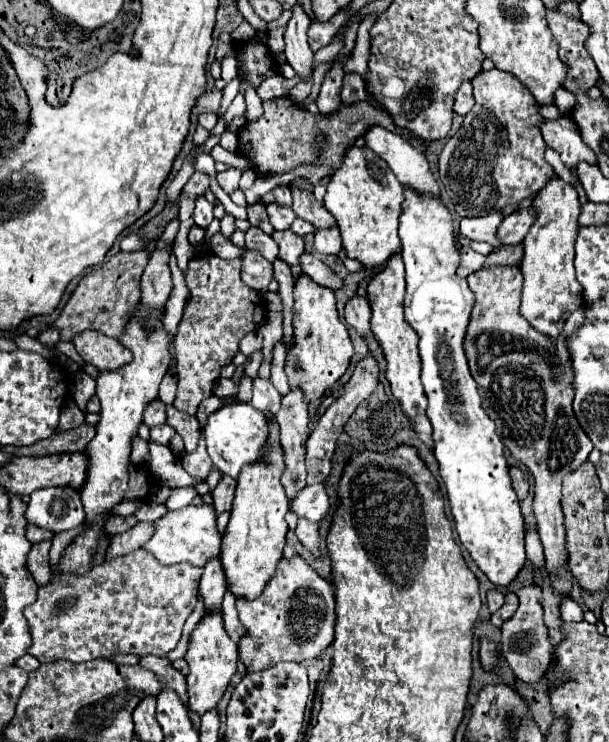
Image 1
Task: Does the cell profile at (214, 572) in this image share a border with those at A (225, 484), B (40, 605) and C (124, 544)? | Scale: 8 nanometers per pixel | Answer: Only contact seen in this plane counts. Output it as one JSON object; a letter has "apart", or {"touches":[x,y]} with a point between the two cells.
{"A":"apart","B":{"touches":[200,580]},"C":"apart"}

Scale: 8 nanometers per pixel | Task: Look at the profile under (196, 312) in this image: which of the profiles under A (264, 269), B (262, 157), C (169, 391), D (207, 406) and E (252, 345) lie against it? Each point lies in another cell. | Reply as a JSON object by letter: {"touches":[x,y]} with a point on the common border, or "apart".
{"A":{"touches":[243,280]},"B":"apart","C":{"touches":[176,383]},"D":{"touches":[201,402]},"E":{"touches":[244,336]}}

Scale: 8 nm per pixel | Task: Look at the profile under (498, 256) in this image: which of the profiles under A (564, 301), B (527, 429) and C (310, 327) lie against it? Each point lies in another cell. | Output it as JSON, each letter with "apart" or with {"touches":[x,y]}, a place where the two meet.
{"A":{"touches":[523,254]},"B":{"touches":[500,265]},"C":"apart"}

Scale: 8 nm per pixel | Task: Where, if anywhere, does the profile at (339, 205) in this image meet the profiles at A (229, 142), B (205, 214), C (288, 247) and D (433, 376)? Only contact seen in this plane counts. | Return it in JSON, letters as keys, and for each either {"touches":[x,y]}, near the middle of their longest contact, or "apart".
{"A":"apart","B":"apart","C":"apart","D":{"touches":[398,221]}}

